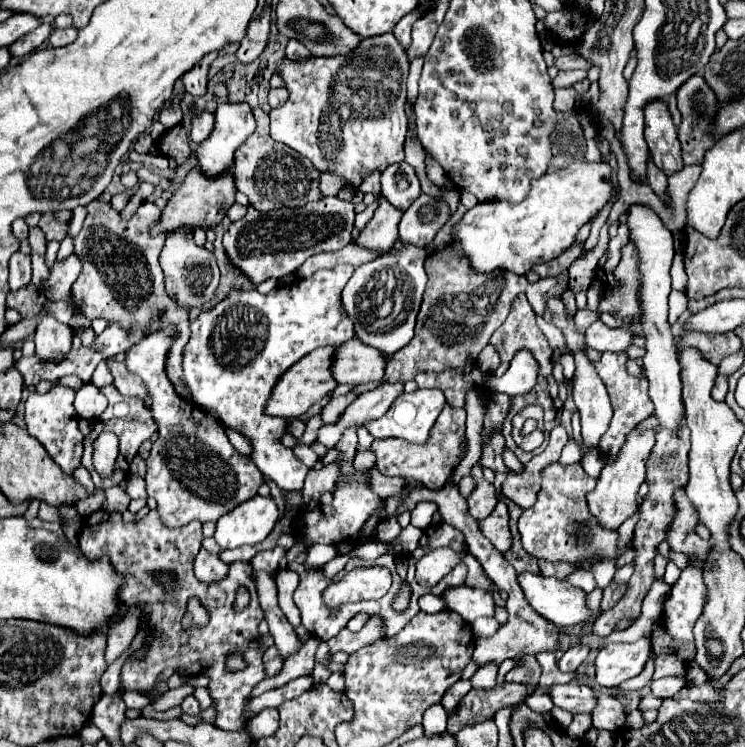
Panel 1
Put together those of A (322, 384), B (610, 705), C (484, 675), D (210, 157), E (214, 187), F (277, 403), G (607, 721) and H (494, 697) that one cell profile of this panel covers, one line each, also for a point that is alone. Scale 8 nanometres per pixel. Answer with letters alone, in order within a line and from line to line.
A F
B G
C
D
E
H

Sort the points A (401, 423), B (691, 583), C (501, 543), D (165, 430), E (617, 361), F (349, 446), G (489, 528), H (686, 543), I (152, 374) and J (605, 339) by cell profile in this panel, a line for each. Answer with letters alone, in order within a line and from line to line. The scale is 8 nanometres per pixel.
A
B
C G
D I
E
F
H
J

